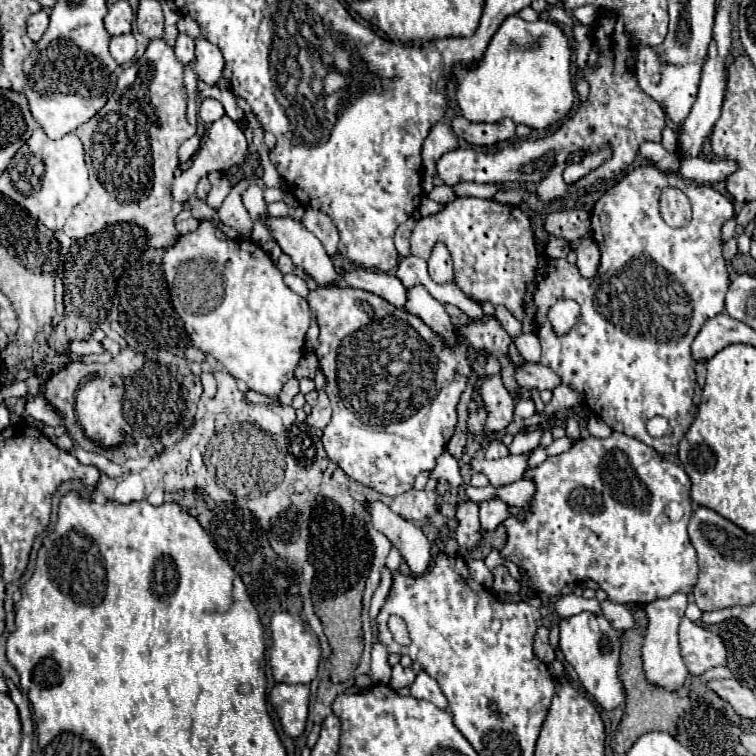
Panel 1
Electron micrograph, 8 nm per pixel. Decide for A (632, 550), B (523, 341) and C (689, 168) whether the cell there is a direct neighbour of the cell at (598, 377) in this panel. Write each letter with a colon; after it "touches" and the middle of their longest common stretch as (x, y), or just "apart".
A: touches (641, 441)
B: touches (540, 346)
C: touches (695, 182)

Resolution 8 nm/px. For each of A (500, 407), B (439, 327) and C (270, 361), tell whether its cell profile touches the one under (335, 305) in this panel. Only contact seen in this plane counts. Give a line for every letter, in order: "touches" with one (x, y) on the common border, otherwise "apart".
A: touches (506, 388)
B: touches (432, 329)
C: touches (309, 307)

